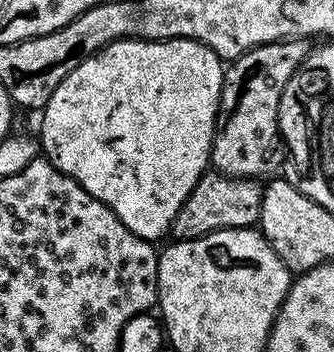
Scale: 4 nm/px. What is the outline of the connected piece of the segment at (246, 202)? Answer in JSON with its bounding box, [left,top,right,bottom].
[171,172,264,240]

